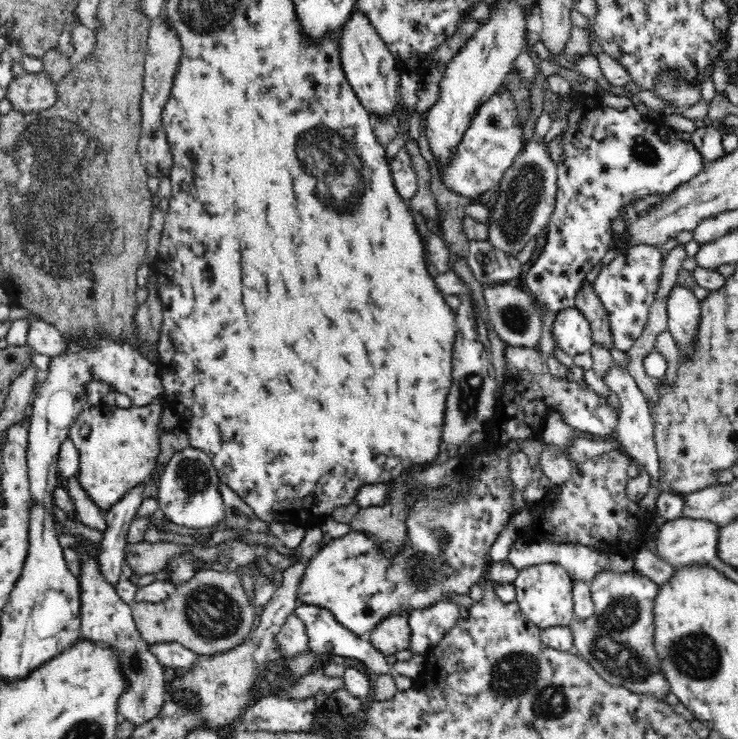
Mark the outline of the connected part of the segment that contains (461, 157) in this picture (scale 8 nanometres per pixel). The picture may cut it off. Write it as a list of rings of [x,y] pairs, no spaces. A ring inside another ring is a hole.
[[[498,94],[492,96],[486,104],[480,106],[472,120],[472,128],[464,134],[464,140],[458,148],[458,156],[454,158],[452,166],[444,170],[444,184],[450,192],[468,196],[468,198],[478,198],[478,196],[488,196],[492,190],[498,188],[500,180],[504,178],[506,170],[514,164],[516,156],[520,156],[524,148],[524,136],[518,126],[518,116],[514,110],[514,102],[510,100],[508,94]]]

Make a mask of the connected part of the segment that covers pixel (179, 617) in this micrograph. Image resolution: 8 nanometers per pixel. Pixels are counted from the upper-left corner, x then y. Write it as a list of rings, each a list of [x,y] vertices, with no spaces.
[[[260,558],[256,564],[240,566],[238,572],[228,572],[228,568],[202,570],[190,582],[176,586],[176,592],[164,602],[132,602],[132,618],[136,622],[138,634],[148,644],[176,640],[202,656],[234,648],[236,644],[244,642],[258,626],[260,610],[250,604],[240,584],[240,576],[244,572],[254,578],[252,570],[258,570],[264,576],[272,576],[276,568],[272,568],[266,558]]]

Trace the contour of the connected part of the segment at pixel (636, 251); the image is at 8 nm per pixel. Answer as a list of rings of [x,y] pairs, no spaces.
[[[634,244],[626,252],[620,252],[608,266],[602,268],[598,278],[594,280],[596,294],[604,302],[608,322],[610,322],[610,336],[612,336],[612,348],[618,348],[622,352],[632,350],[632,344],[642,334],[650,306],[656,300],[658,294],[658,278],[662,274],[662,250],[654,244]]]

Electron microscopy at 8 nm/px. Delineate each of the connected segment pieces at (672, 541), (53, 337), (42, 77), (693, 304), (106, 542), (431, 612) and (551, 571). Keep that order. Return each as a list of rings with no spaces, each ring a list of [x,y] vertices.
[[[678,518],[672,522],[666,522],[662,528],[658,528],[656,536],[656,554],[658,560],[664,564],[670,564],[672,568],[684,568],[684,566],[710,566],[710,562],[718,560],[718,524],[712,524],[708,520],[690,520],[690,518]]]
[[[24,320],[28,324],[28,348],[40,356],[58,356],[64,352],[64,334],[50,322]]]
[[[44,72],[38,74],[26,74],[22,78],[16,78],[14,82],[4,88],[4,98],[10,100],[14,112],[38,112],[46,110],[56,100],[56,84],[50,82],[50,78]]]
[[[676,286],[668,300],[668,330],[672,332],[680,362],[688,364],[696,354],[696,342],[702,328],[702,300],[694,296],[690,288]]]
[[[138,484],[136,488],[132,488],[132,492],[128,492],[128,496],[124,496],[120,502],[110,506],[108,512],[104,512],[108,528],[104,530],[102,542],[100,542],[100,572],[114,586],[120,580],[122,562],[126,560],[124,546],[128,544],[130,526],[134,522],[136,510],[146,500],[144,490],[146,486]]]
[[[440,602],[432,608],[426,608],[422,612],[412,612],[410,628],[412,628],[412,640],[410,640],[410,652],[416,656],[424,656],[440,644],[440,640],[452,632],[452,628],[458,624],[458,620],[464,616],[464,610],[456,602]]]
[[[540,564],[532,568],[524,568],[518,572],[514,580],[516,602],[522,612],[540,628],[548,626],[570,626],[570,620],[576,616],[574,612],[574,588],[572,588],[572,570],[560,568],[558,564]]]

